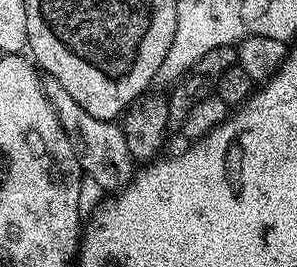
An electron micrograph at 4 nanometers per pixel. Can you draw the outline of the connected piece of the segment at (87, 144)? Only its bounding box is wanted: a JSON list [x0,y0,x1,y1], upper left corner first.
[43,78,135,193]

